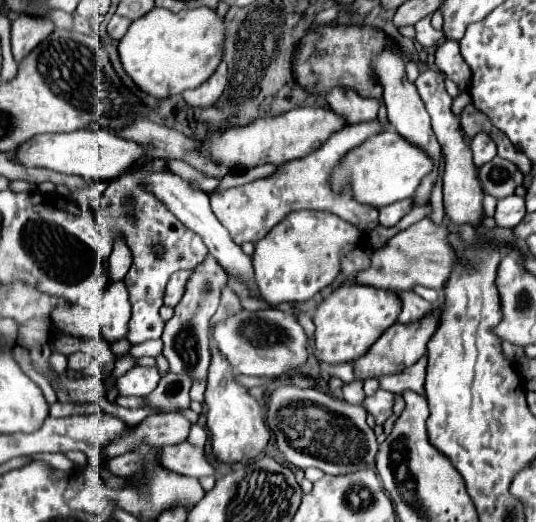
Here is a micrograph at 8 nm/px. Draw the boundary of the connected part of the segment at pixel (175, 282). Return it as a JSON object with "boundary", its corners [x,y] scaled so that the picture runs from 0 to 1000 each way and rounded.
{"boundary":[[[340,517],[332,525],[321,525],[321,533],[317,533],[313,548],[310,548],[310,567],[306,567],[310,586],[328,586],[336,579],[351,529],[354,529],[354,517]]]}

